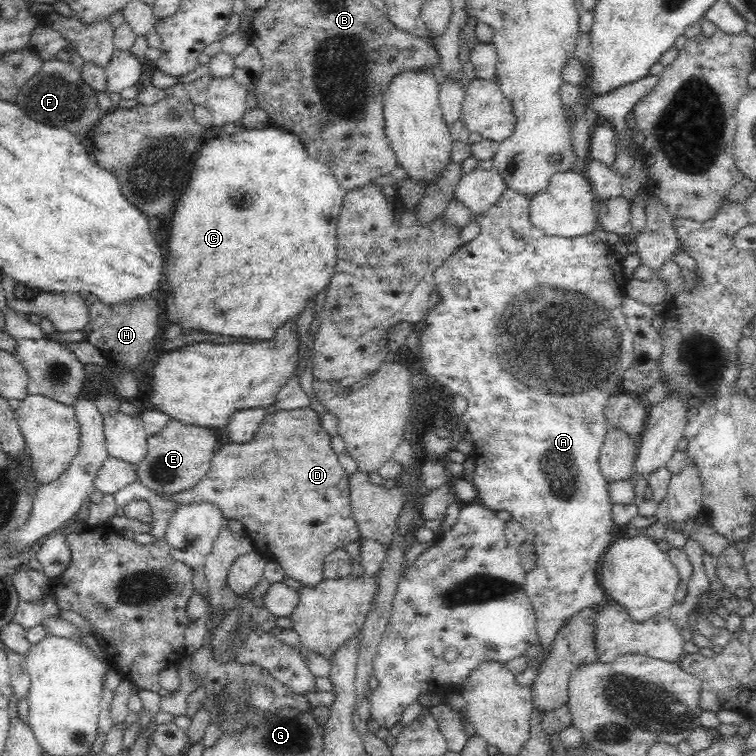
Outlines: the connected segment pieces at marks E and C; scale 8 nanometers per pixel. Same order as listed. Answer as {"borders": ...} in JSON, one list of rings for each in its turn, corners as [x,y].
{"borders":[[[[170,419],[158,434],[147,435],[148,453],[143,462],[136,464],[137,477],[143,486],[162,497],[188,490],[209,474],[219,443],[216,430],[210,427],[186,426]]],[[[268,123],[255,129],[236,128],[232,134],[219,135],[204,143],[190,172],[190,182],[186,190],[180,194],[174,210],[174,220],[172,220],[170,240],[168,240],[168,250],[170,250],[168,258],[176,258],[176,260],[168,262],[166,266],[166,278],[174,286],[174,294],[168,298],[168,306],[166,306],[168,318],[178,320],[186,328],[200,326],[208,332],[216,332],[224,336],[248,336],[261,341],[270,340],[276,336],[276,330],[282,328],[284,324],[294,325],[296,318],[310,306],[310,302],[330,284],[337,264],[338,221],[347,190],[338,184],[328,166],[310,157],[298,135],[284,127]]]]}

